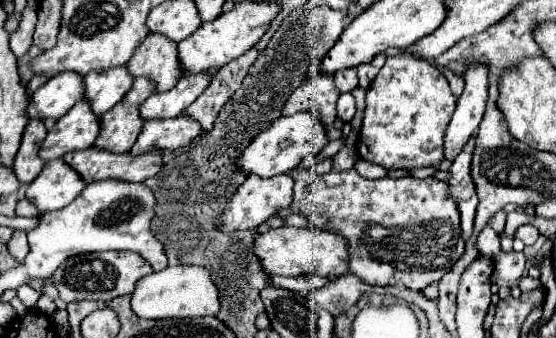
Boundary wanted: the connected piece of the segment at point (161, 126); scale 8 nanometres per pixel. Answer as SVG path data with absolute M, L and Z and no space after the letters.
M178 115L170 119L154 119L146 121L142 133L138 135L138 141L130 149L132 155L140 155L150 151L152 147L160 149L180 149L190 145L192 139L202 135L202 125L194 121L188 115Z

